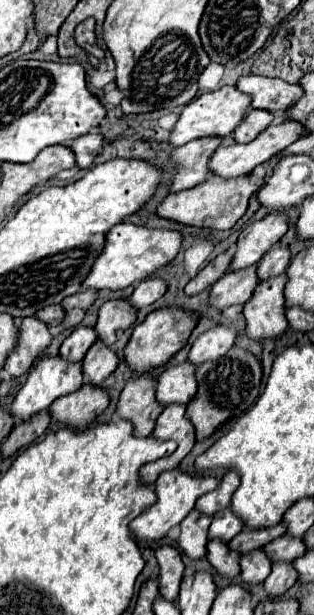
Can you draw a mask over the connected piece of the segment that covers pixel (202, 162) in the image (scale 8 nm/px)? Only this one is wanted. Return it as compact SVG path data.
M207 137L207 139L199 139L199 141L191 141L187 145L175 147L171 151L171 159L175 165L175 175L171 179L171 193L183 191L183 189L191 189L199 183L203 183L211 173L209 173L209 157L211 153L225 143L225 139L215 139L215 137Z

